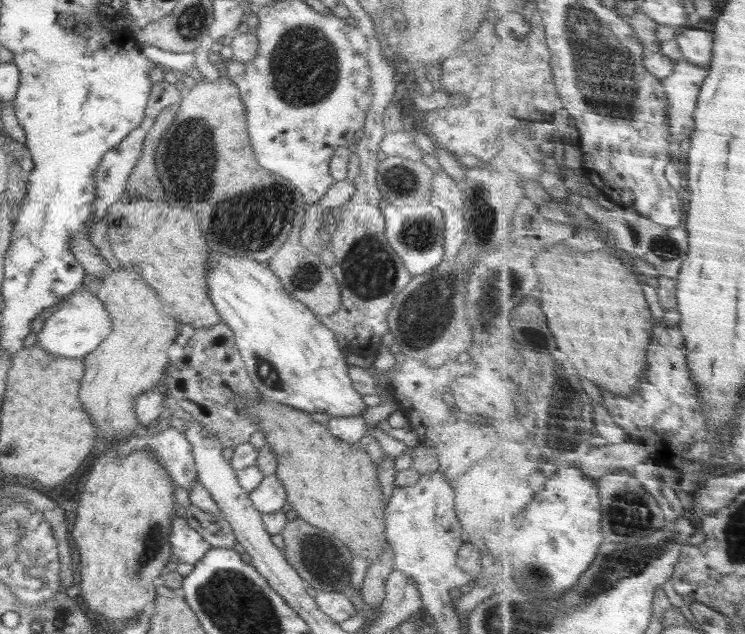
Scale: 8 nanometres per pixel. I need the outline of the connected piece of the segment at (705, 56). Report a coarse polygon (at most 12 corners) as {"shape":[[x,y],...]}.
{"shape":[[682,29],[675,39],[684,60],[711,66],[714,31]]}

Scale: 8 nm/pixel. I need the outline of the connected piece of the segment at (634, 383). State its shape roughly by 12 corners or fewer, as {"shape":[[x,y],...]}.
{"shape":[[609,249],[538,254],[578,372],[636,396],[658,324]]}

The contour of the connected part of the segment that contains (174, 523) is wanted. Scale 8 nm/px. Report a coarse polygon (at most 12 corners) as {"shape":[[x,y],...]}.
{"shape":[[186,519],[171,520],[170,561],[197,563],[211,546]]}

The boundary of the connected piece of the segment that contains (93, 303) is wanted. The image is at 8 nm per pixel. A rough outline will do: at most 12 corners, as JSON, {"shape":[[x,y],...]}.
{"shape":[[79,287],[44,321],[37,342],[80,359],[110,333],[95,291]]}

